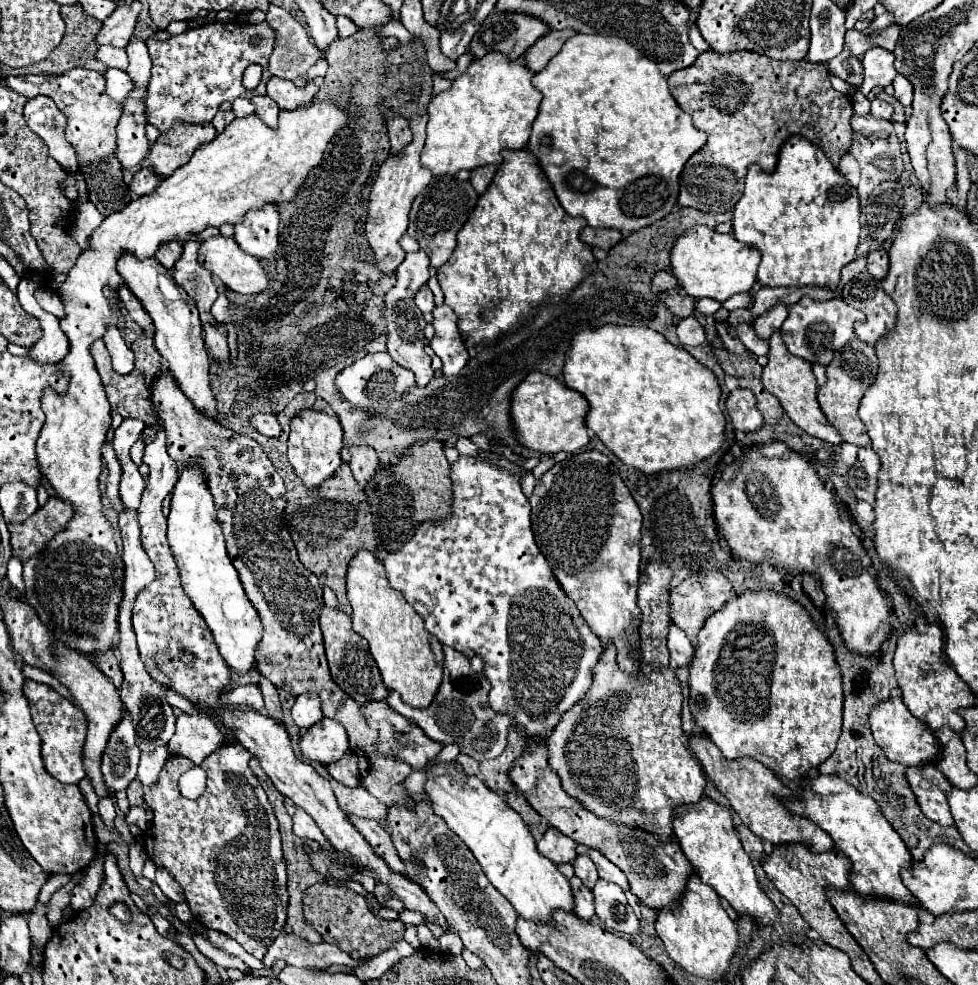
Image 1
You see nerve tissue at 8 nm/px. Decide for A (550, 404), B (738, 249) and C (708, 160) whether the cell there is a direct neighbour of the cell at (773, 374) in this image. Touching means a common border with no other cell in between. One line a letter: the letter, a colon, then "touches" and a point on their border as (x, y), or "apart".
A: apart
B: apart
C: apart

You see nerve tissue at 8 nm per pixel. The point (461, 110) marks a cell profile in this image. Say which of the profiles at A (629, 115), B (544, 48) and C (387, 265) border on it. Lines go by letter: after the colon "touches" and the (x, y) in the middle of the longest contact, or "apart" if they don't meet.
A: touches (538, 108)
B: touches (528, 65)
C: touches (424, 146)

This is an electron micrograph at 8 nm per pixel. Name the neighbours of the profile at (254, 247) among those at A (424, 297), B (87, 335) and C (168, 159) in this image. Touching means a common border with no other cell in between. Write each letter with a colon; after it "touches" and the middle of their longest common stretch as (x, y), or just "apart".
A: apart
B: touches (250, 210)
C: apart

